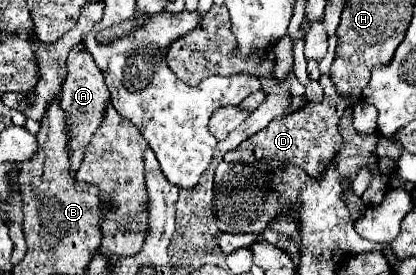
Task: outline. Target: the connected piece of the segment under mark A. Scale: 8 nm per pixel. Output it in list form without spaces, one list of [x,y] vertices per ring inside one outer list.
[[[85,44],[73,46],[67,58],[67,80],[63,82],[61,92],[61,108],[65,110],[67,118],[67,150],[69,150],[69,162],[71,162],[71,174],[75,174],[81,166],[85,146],[89,144],[91,136],[97,132],[97,128],[103,124],[105,110],[109,106],[109,90],[105,86],[103,74],[93,62],[93,56],[85,50]]]

